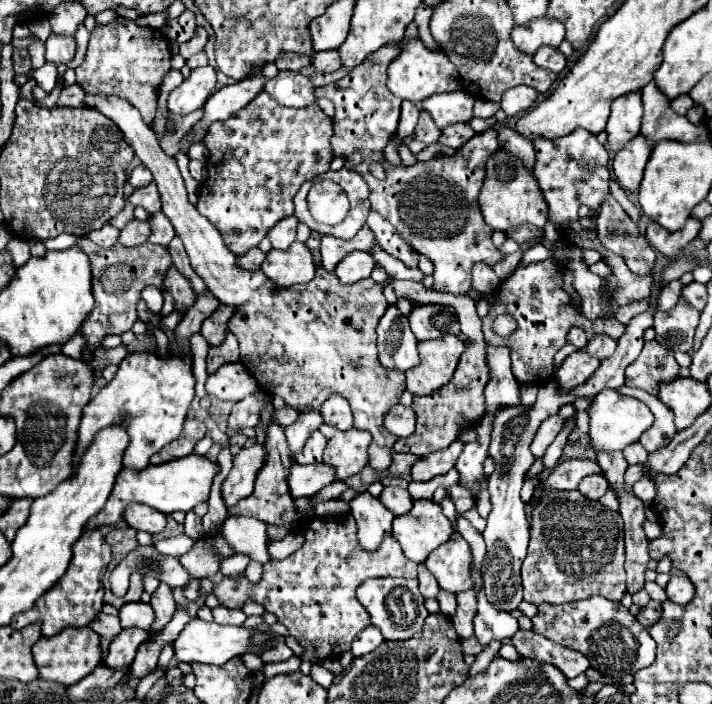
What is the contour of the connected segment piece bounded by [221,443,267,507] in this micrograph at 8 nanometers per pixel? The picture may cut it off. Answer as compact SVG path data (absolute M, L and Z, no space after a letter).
M259 443L251 445L249 449L241 449L235 455L235 459L233 459L235 465L221 487L227 507L233 507L235 501L245 499L253 491L255 477L257 477L259 469L263 467L263 457L267 457L267 455L265 455L263 445L259 445Z

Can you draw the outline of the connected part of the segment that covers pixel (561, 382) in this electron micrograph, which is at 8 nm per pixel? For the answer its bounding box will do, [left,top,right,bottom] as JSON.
[555,351,599,393]

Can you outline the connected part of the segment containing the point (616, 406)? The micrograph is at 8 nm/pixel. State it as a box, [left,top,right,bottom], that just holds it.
[589,389,653,451]

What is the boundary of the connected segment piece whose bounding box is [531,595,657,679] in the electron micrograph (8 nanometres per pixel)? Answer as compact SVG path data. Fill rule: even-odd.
M599 595L563 605L539 605L539 613L531 621L535 633L569 649L581 651L589 657L591 667L603 675L621 679L623 675L649 667L655 661L657 645L647 629L621 603Z

